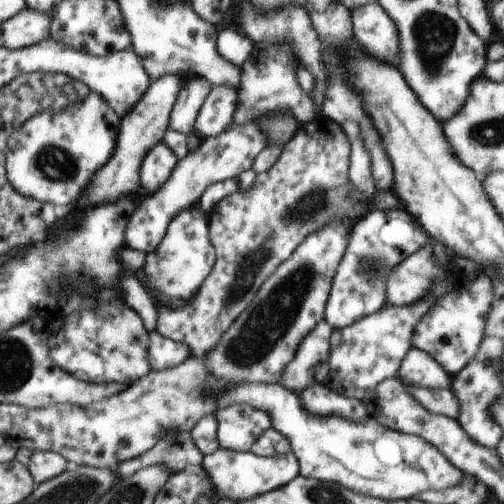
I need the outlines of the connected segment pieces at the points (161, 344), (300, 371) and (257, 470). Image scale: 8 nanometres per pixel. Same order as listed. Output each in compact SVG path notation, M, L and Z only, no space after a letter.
M157 330L149 332L149 356L154 372L170 370L184 363L193 355L193 350L184 342L173 341L162 336Z
M326 321L318 322L298 346L294 360L286 365L278 384L295 393L314 384L323 384L329 371L332 331Z
M220 447L213 455L204 457L204 469L209 473L210 484L214 485L214 492L226 500L242 502L254 500L257 496L268 495L273 490L286 486L296 476L300 475L299 464L293 452L288 454L261 457L251 450L248 452L234 452Z

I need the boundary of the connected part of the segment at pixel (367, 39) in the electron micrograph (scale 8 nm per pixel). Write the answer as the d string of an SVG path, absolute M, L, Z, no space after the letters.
M380 3L352 8L350 12L356 44L376 60L398 66L400 40L396 38L396 24Z

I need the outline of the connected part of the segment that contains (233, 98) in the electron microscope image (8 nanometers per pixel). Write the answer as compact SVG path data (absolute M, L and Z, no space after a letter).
M214 86L198 112L196 130L205 137L222 134L230 127L237 111L238 92L230 86Z

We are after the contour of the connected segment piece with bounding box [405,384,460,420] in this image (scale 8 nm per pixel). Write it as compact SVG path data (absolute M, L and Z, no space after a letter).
M410 384L405 387L426 410L458 420L460 404L451 389L410 388Z

